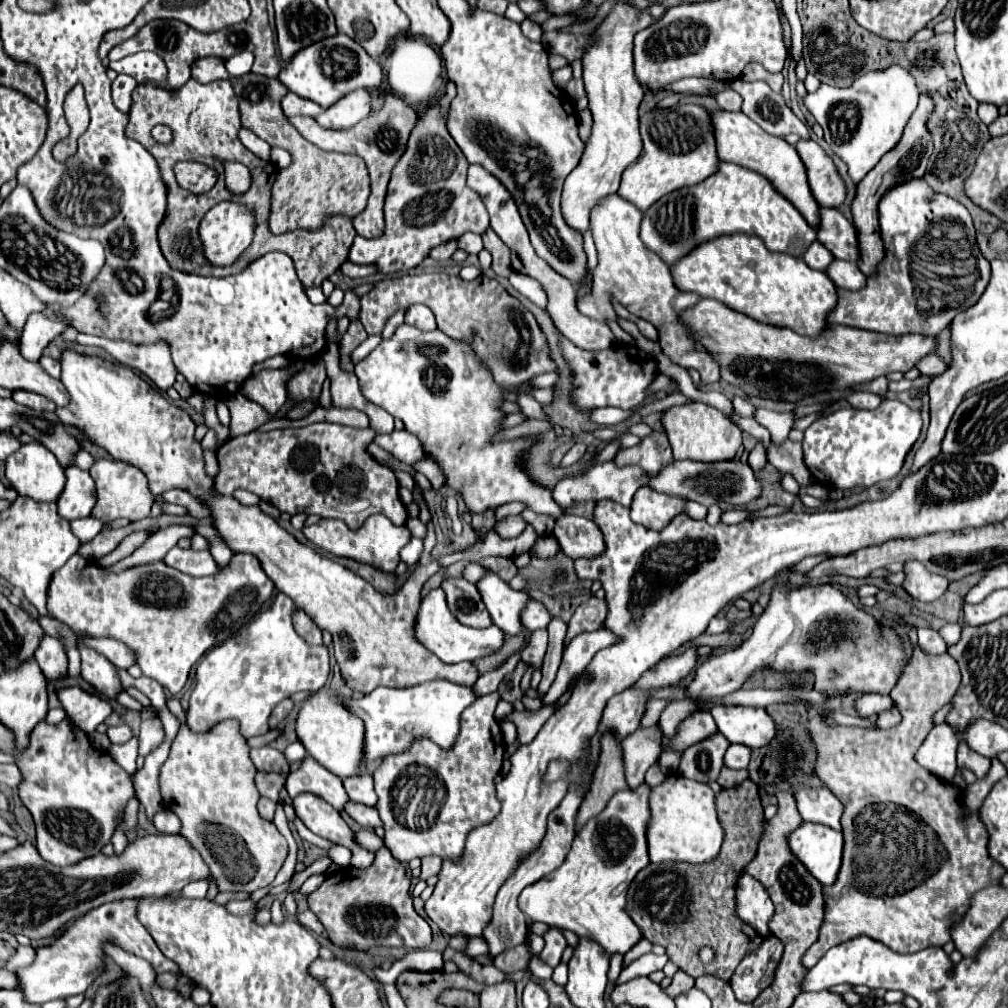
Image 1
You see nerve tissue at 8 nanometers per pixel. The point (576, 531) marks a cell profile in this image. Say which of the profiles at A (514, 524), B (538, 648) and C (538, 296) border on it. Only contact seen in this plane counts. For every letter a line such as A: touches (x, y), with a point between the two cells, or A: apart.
A: apart
B: apart
C: apart

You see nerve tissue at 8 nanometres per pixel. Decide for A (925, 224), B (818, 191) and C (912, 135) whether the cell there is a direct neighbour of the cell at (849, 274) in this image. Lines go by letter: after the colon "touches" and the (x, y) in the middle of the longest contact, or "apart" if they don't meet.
A: touches (854, 290)
B: apart
C: touches (860, 269)

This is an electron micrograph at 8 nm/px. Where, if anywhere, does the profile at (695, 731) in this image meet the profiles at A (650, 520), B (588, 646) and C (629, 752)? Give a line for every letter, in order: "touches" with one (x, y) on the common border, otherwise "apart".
A: apart
B: apart
C: touches (660, 743)

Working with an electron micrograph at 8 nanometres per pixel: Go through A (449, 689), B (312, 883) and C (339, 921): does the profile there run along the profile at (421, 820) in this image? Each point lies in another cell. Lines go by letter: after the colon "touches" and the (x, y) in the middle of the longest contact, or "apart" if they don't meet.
A: touches (435, 742)
B: apart
C: touches (391, 855)

